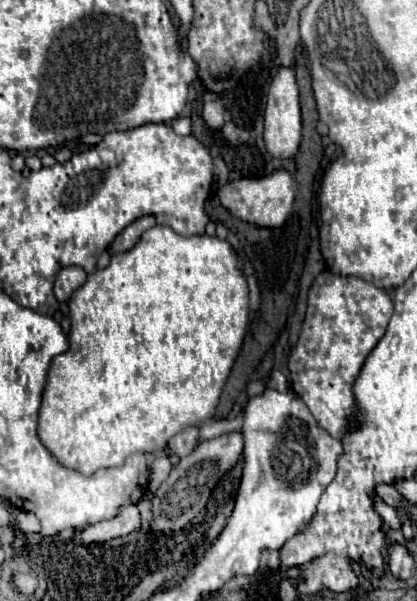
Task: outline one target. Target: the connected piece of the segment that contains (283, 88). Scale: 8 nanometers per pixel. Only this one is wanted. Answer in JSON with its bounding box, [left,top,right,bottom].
[263,68,301,158]

